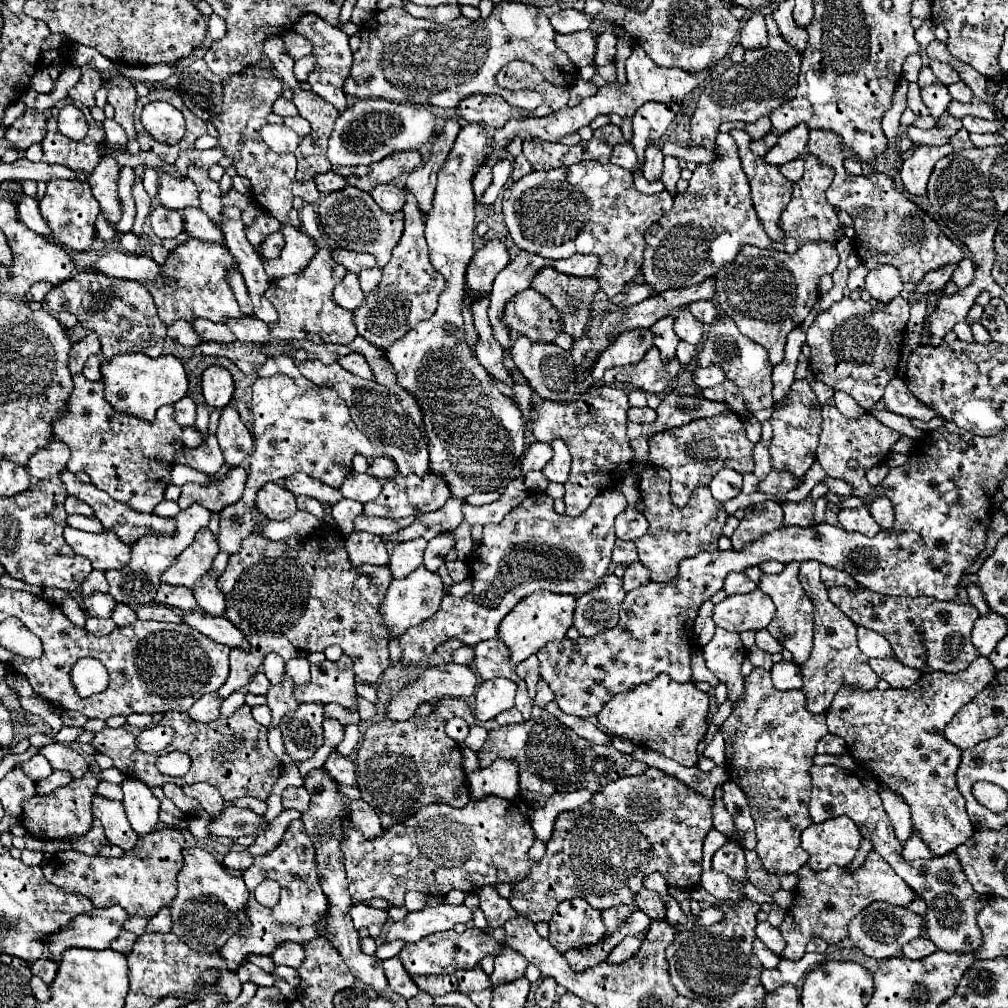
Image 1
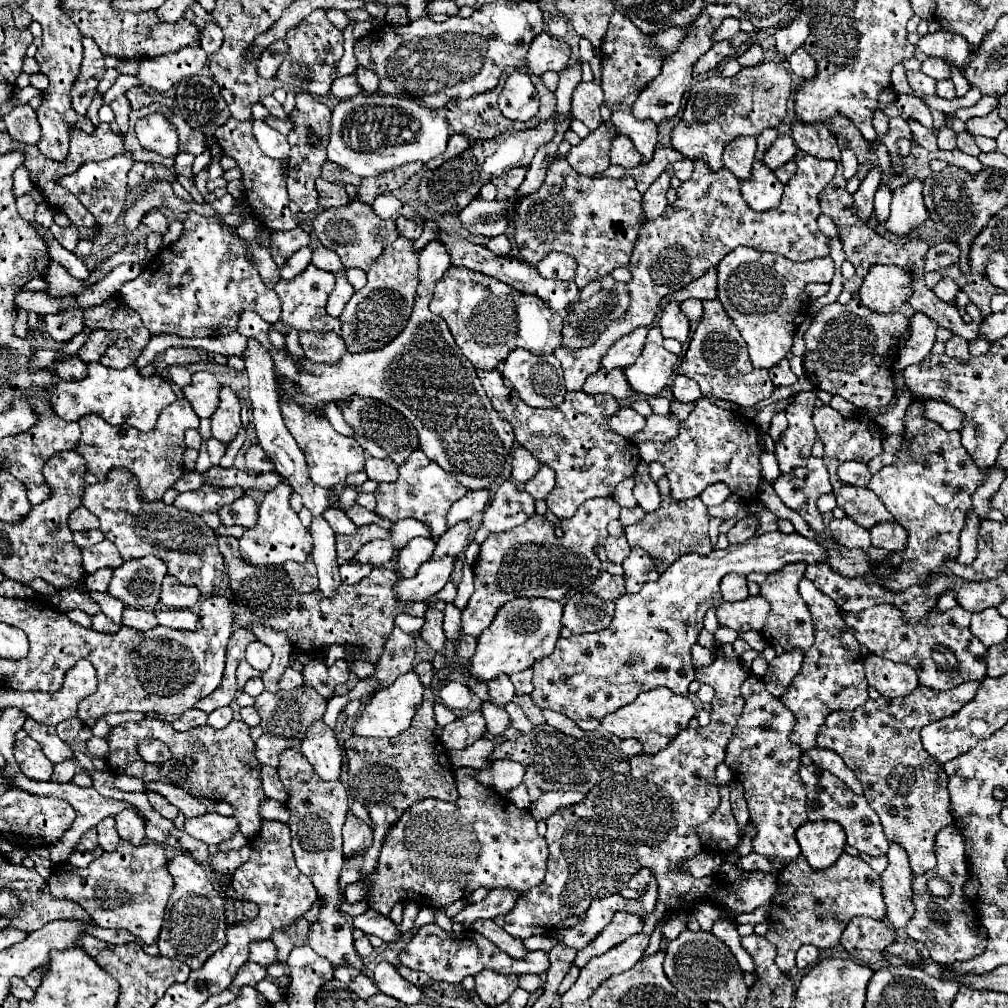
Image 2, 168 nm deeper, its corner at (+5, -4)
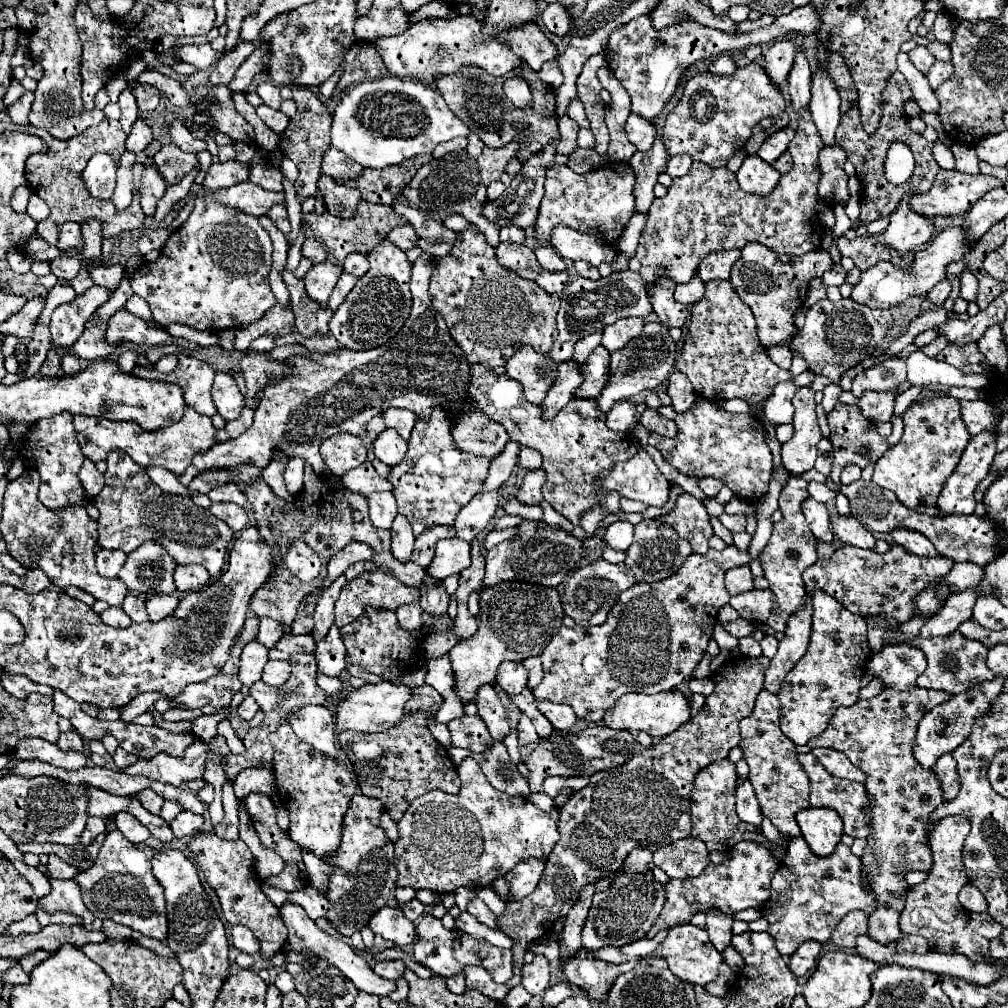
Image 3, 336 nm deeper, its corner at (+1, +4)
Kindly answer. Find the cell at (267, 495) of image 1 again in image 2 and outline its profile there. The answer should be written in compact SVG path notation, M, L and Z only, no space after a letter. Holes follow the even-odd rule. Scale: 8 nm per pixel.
M241 496L237 502L219 508L219 518L223 526L243 526L243 528L253 528L257 524L257 504L251 496Z

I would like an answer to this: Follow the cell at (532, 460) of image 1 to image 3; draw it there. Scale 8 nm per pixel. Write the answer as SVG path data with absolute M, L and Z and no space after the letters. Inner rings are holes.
M521 446L519 466L525 468L525 470L537 470L537 468L541 468L541 454L537 450L533 450L533 448Z

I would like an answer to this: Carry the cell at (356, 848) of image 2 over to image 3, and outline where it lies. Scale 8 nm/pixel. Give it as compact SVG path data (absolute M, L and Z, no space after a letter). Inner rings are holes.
M355 794L343 820L341 846L337 848L335 856L327 860L329 864L333 864L335 872L329 878L327 898L331 900L331 908L325 916L345 936L351 936L353 932L361 930L379 908L397 906L395 900L397 870L393 860L393 842L379 826L381 812L383 812L383 804L379 800L367 798L363 794Z

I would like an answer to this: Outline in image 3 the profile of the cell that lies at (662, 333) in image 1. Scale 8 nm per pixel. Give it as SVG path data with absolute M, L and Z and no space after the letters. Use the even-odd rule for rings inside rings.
M659 322L645 324L643 334L639 338L631 340L623 350L611 352L611 374L607 386L597 398L599 408L603 412L609 412L609 408L613 408L617 400L627 400L643 390L653 392L653 388L661 386L669 378L669 372L675 368L675 354L677 354L677 346L671 340L667 328Z

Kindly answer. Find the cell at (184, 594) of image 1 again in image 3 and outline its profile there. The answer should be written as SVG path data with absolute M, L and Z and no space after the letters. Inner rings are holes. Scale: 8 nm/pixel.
M197 564L177 566L173 572L173 580L179 592L197 592L209 582L209 572Z

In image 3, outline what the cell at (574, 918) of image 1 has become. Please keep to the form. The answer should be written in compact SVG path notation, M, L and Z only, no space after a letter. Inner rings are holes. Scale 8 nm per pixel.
M423 914L421 920L417 920L417 940L415 940L413 956L419 964L427 966L429 970L433 970L435 974L445 976L445 978L463 972L467 966L479 964L491 972L491 976L497 984L505 984L511 978L511 970L513 970L511 950L497 948L497 946L489 944L487 940L473 938L461 930L447 930L441 924L441 920L435 918L433 914Z

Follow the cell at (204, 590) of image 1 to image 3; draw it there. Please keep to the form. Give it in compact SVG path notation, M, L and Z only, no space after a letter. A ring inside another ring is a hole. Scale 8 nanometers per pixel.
M113 450L109 454L105 486L93 502L101 512L97 520L101 548L115 548L129 554L145 540L157 540L177 564L201 564L211 572L211 578L221 576L233 530L209 510L193 504L189 496L163 492L131 456L125 456L125 452Z

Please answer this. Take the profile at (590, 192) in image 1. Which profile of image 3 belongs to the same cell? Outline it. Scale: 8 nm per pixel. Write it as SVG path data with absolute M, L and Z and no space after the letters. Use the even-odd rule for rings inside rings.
M615 162L613 168L603 166L585 174L573 172L567 164L551 166L547 170L545 196L533 228L535 240L549 244L553 228L559 224L569 224L569 228L581 234L593 234L599 236L599 240L605 240L605 244L615 244L621 238L625 224L633 216L633 184L635 172L625 162Z

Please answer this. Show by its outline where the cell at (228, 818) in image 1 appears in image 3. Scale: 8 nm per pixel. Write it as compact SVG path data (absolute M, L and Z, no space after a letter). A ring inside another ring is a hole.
M183 810L169 826L171 826L171 830L173 830L173 834L175 834L177 838L183 838L183 836L191 836L191 834L195 834L197 830L201 830L203 820L205 820L203 816L193 814L193 812L189 812L189 810Z

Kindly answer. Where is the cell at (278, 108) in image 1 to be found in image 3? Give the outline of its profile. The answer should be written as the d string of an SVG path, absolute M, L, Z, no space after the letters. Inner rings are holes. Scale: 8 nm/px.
M261 84L259 88L257 88L257 94L261 96L261 100L267 104L267 106L271 106L271 108L275 108L275 110L279 110L281 108L281 96L279 96L279 86L275 86L275 84Z

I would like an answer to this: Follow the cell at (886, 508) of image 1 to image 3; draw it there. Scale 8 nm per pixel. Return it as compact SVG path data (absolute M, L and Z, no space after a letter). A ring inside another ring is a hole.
M897 528L889 532L889 538L903 546L907 552L917 556L937 556L937 550L933 548L933 542L927 536L921 536L919 532L909 532L907 528Z

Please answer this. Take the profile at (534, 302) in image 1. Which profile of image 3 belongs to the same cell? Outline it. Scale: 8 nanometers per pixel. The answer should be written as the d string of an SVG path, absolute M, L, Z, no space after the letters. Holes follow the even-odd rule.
M477 226L459 232L453 252L447 258L437 260L437 268L431 276L429 294L435 310L443 314L453 340L465 350L465 358L471 364L483 364L489 370L505 366L507 360L513 356L513 352L517 352L517 348L523 344L533 346L541 354L547 354L549 348L553 346L553 340L557 338L555 316L557 308L561 306L559 296L549 294L541 290L537 284L519 278L513 270L501 268L495 260L493 246L485 242L485 236L481 236L481 230Z

